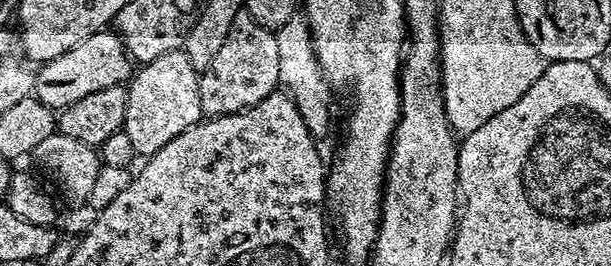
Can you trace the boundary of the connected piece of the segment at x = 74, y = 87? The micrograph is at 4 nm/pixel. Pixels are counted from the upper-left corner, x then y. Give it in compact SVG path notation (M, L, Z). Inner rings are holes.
M106 28L95 36L87 36L83 44L75 44L71 52L63 52L63 56L55 56L55 60L44 63L37 70L35 96L54 112L60 112L65 107L75 104L75 100L83 100L83 96L99 92L99 88L128 83L134 70L134 63L126 52L125 45L121 43L120 34Z

